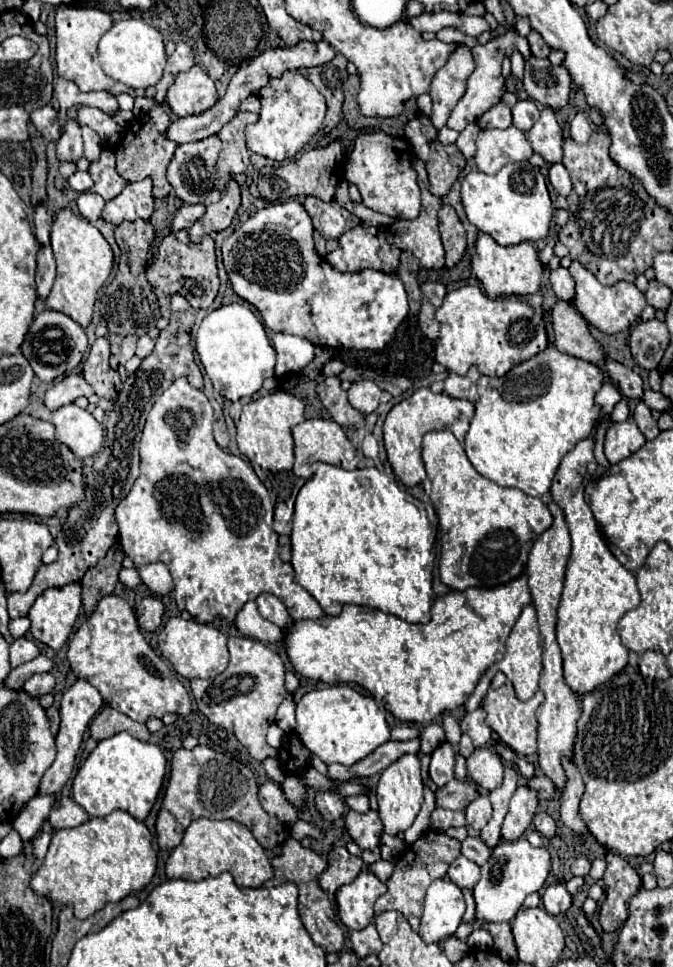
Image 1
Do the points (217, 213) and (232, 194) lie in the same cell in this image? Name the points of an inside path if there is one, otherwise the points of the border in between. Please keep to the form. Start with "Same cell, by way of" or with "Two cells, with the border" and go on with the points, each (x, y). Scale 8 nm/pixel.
Same cell, by way of (217, 212)

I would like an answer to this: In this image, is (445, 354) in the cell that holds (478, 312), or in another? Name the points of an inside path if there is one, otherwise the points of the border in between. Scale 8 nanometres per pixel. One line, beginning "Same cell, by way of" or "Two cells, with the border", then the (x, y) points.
Same cell, by way of (454, 354)

